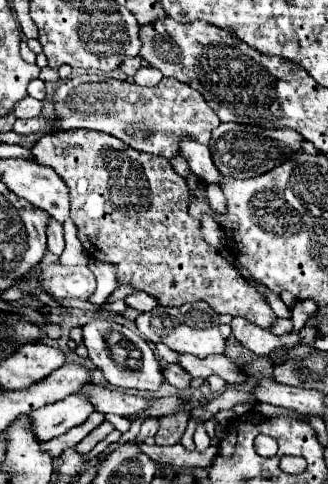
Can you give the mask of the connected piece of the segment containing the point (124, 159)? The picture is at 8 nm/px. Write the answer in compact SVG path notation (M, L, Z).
M96 130L48 132L32 144L30 154L36 164L50 166L66 182L70 192L70 220L78 228L78 240L90 258L116 266L118 284L128 284L154 296L160 306L182 306L186 302L204 300L218 314L242 316L264 330L272 326L276 314L270 304L232 264L220 256L214 246L204 240L200 220L188 214L188 184L174 172L166 158L130 150L124 142L118 142L118 138Z

